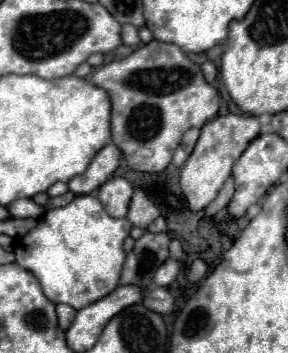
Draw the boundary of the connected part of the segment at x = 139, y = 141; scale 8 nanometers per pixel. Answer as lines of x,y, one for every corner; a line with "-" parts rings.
152,40
128,58
96,68
90,82
104,88
112,102
112,142
122,150
128,166
138,172
162,172
182,134
188,128
202,128
218,114
220,96
204,80
194,64
176,44

